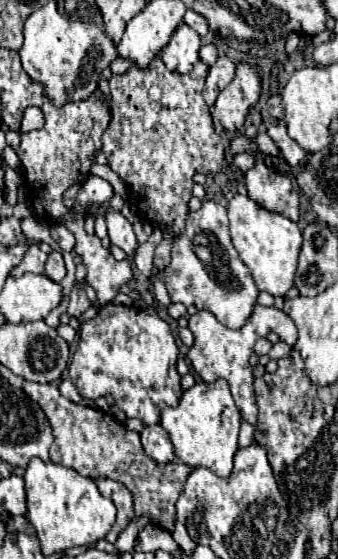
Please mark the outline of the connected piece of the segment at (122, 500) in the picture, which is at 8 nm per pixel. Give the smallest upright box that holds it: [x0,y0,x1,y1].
[96,477,134,543]

